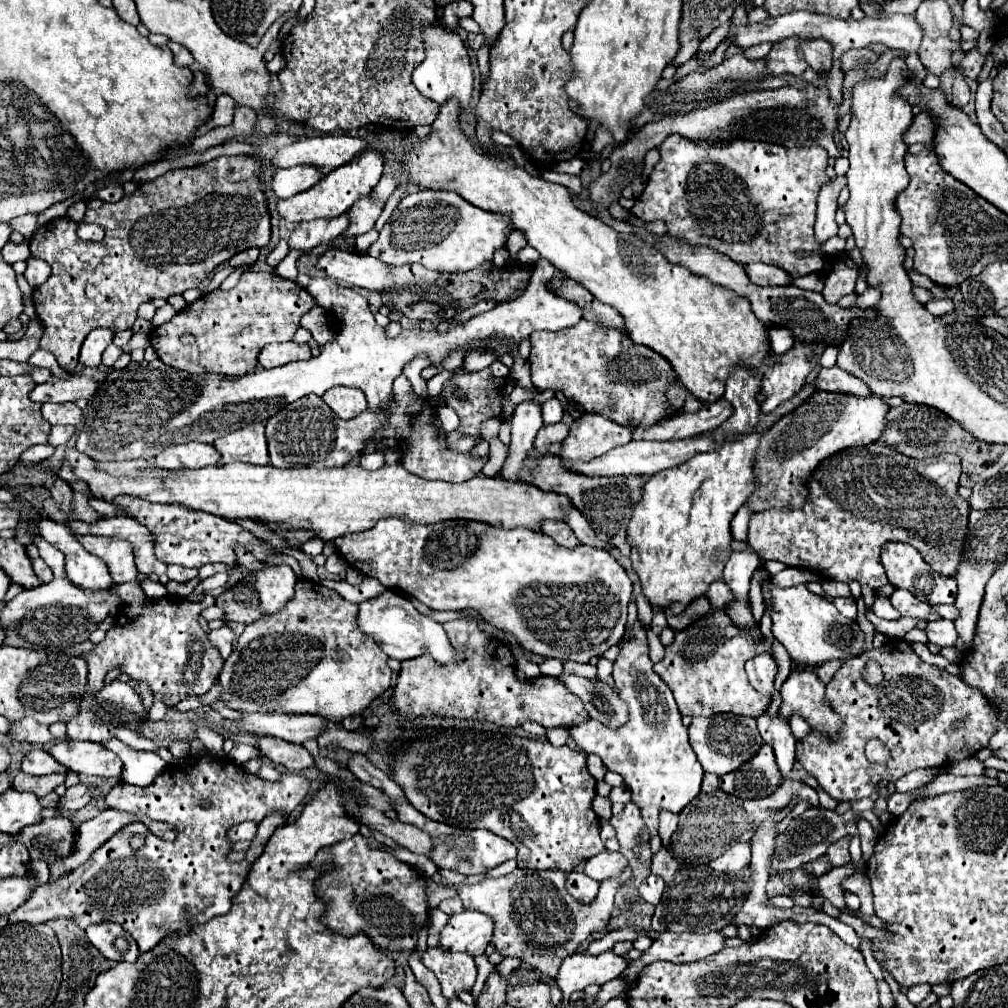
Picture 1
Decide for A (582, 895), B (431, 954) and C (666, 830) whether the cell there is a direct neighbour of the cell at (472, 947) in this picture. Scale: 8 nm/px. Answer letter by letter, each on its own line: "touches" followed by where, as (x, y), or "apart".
A: apart
B: touches (455, 951)
C: apart

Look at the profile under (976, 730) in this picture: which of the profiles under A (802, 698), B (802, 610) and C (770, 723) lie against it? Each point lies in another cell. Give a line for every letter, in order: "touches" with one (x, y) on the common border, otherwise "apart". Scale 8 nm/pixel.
A: touches (833, 708)
B: touches (853, 657)
C: touches (795, 750)

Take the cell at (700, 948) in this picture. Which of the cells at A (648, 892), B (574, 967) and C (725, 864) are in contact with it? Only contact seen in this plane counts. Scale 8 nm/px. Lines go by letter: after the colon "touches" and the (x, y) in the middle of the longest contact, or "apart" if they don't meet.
A: apart
B: touches (626, 969)
C: apart

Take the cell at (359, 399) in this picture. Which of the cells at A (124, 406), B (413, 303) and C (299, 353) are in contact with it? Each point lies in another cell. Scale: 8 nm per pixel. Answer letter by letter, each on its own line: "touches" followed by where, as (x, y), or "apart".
A: touches (349, 386)
B: apart
C: apart

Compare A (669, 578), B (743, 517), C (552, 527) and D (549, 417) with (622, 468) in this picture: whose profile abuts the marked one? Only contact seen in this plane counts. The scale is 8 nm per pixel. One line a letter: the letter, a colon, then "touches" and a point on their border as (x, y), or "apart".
A: touches (688, 458)
B: apart
C: apart
D: apart

